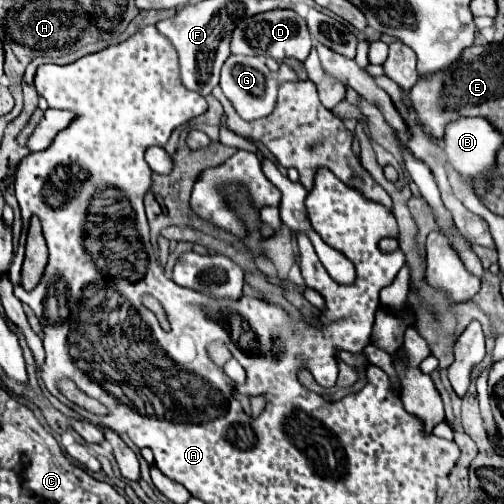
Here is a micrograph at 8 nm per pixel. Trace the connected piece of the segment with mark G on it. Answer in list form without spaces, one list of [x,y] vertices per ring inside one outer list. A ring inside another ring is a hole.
[[[230,55],[222,67],[222,77],[220,77],[220,87],[236,113],[244,121],[254,121],[262,119],[272,113],[276,105],[276,95],[278,95],[278,77],[272,73],[262,57],[244,57],[244,55]]]

